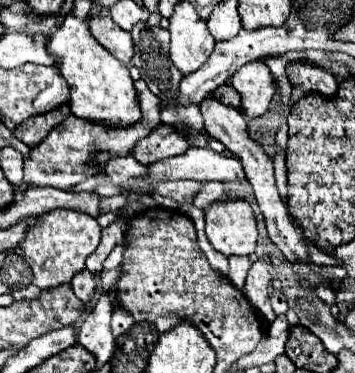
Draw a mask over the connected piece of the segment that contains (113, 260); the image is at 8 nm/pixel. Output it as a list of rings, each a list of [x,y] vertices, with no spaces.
[[[116,245],[112,249],[112,253],[108,255],[108,259],[104,261],[104,269],[116,269],[116,267],[120,267],[122,255],[124,255],[124,245]]]

